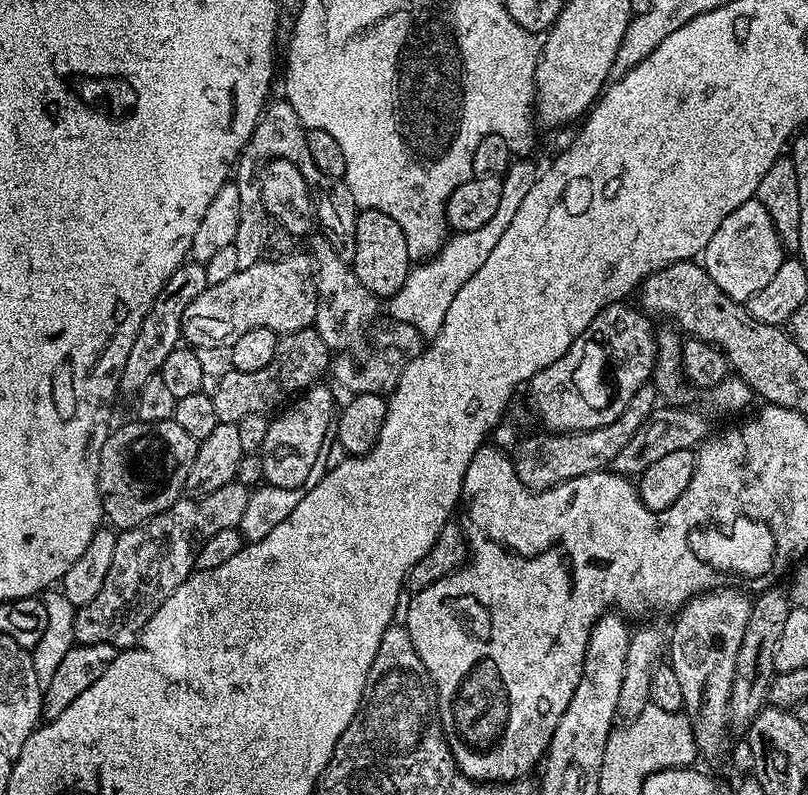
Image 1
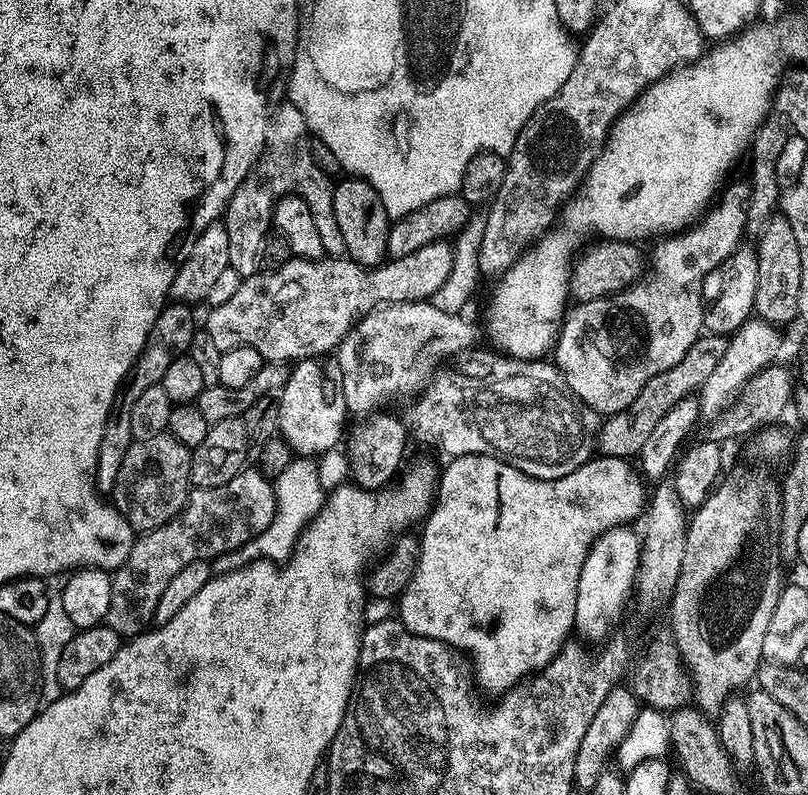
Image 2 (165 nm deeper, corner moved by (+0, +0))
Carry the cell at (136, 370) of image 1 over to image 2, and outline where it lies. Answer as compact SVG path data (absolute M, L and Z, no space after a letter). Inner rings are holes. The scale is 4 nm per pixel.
M179 302L165 303L158 314L150 334L146 338L146 346L138 354L132 368L122 378L118 390L114 394L114 402L110 406L110 414L106 418L106 426L102 430L102 446L98 446L98 466L96 467L96 483L101 493L111 493L118 478L118 466L122 466L122 458L126 458L126 450L132 445L132 431L130 430L130 413L134 410L134 402L150 386L160 383L162 374L166 374L170 362L174 358L185 355L192 345L194 334L198 330L196 316L191 307Z

